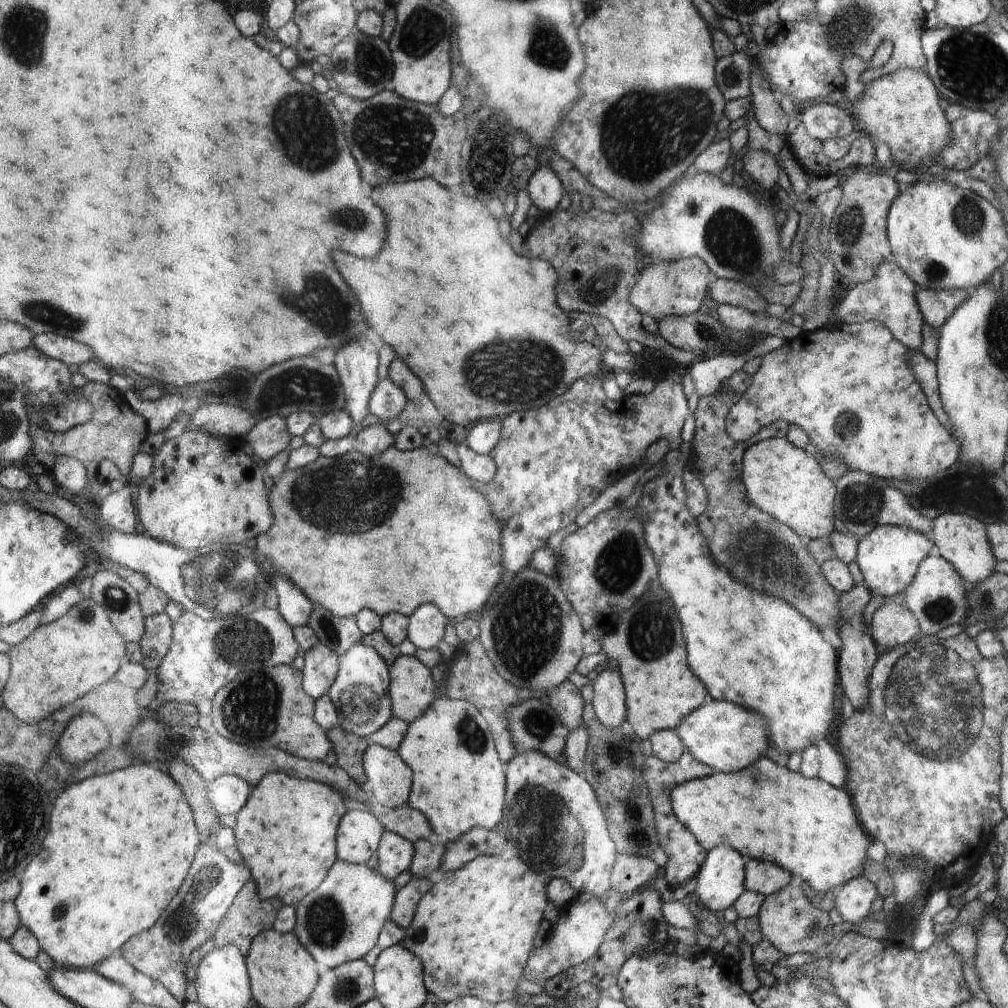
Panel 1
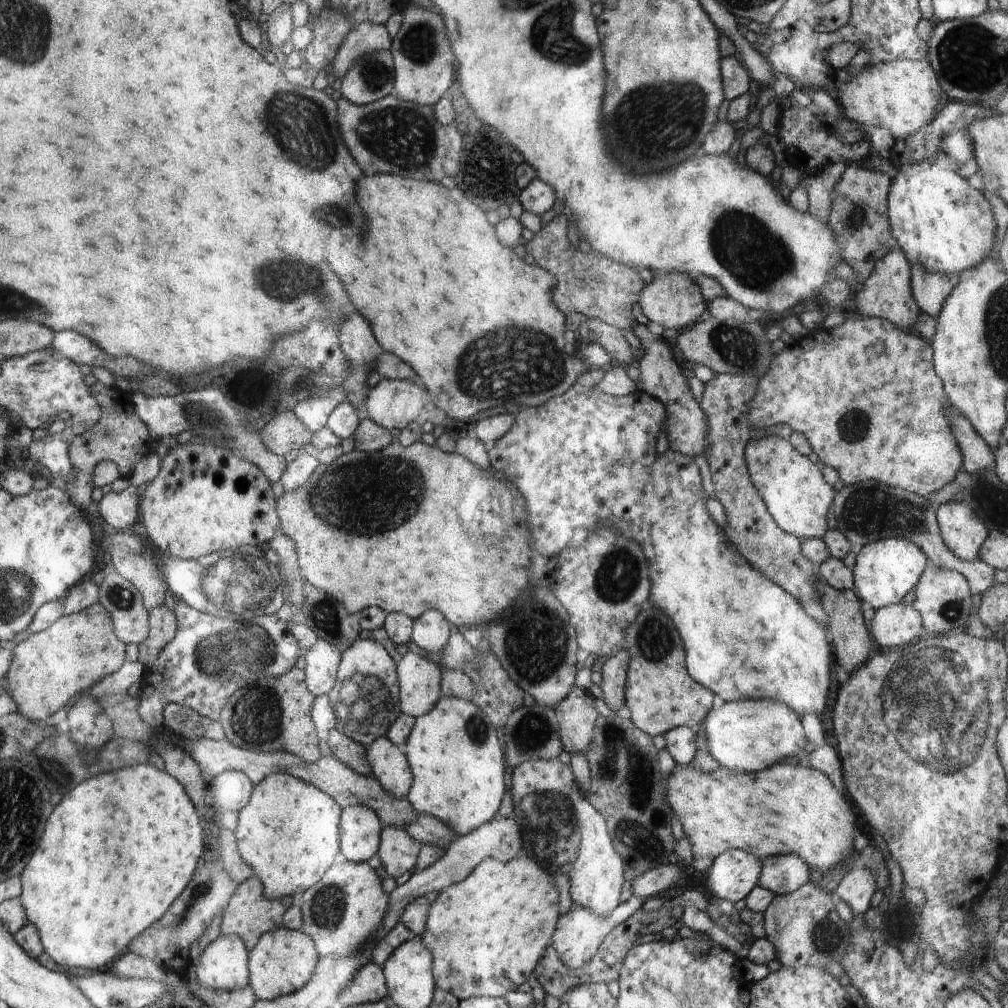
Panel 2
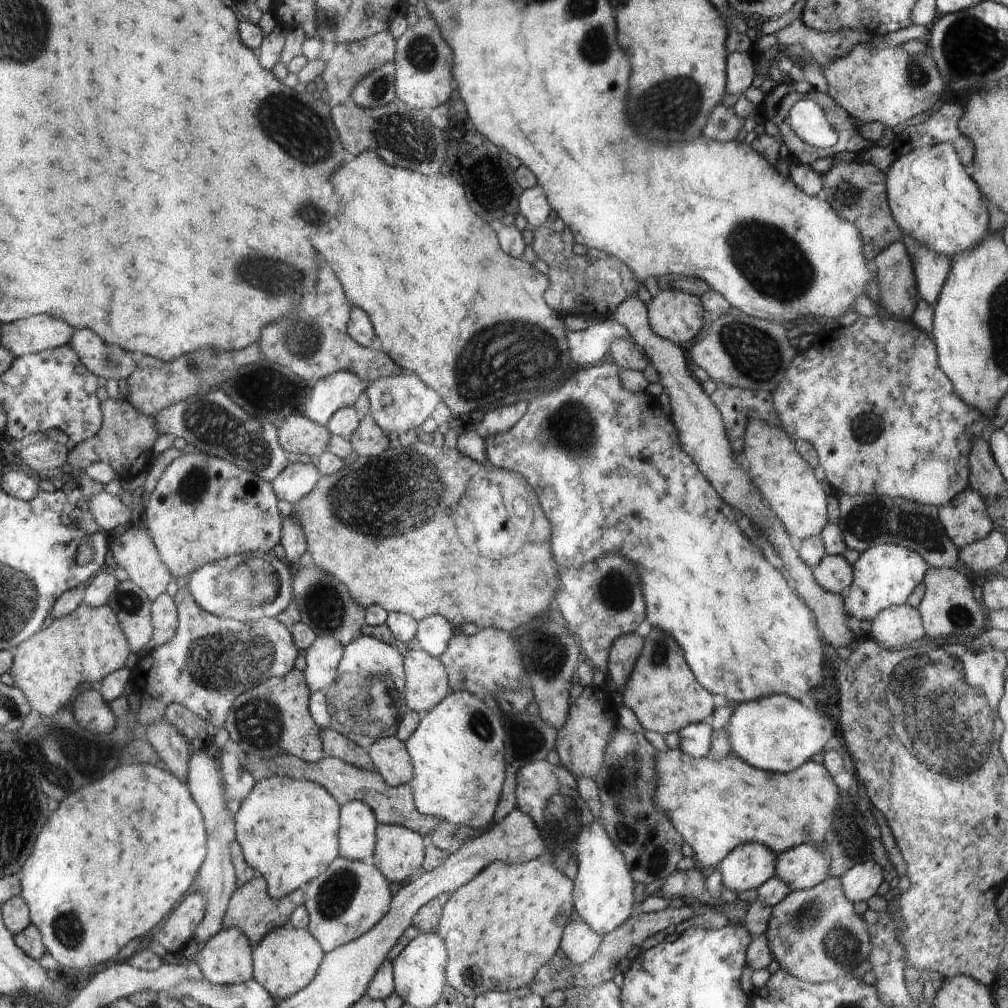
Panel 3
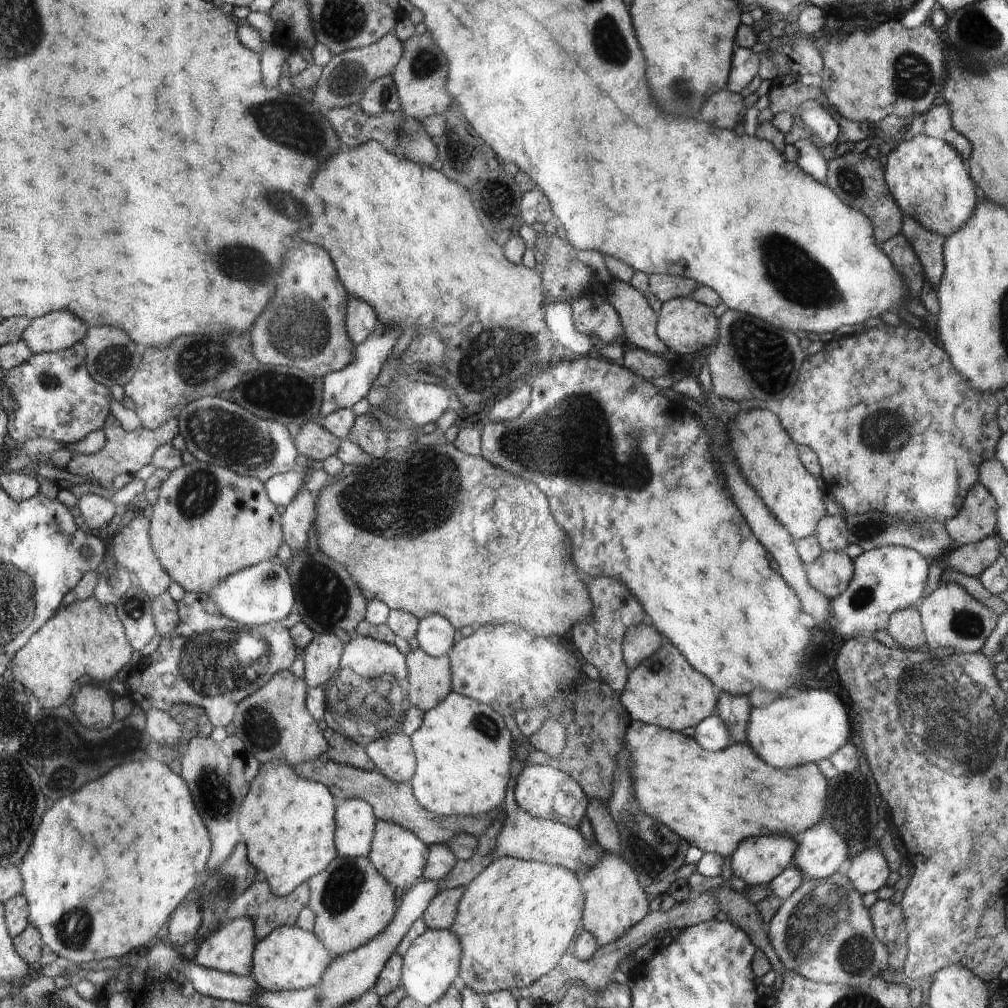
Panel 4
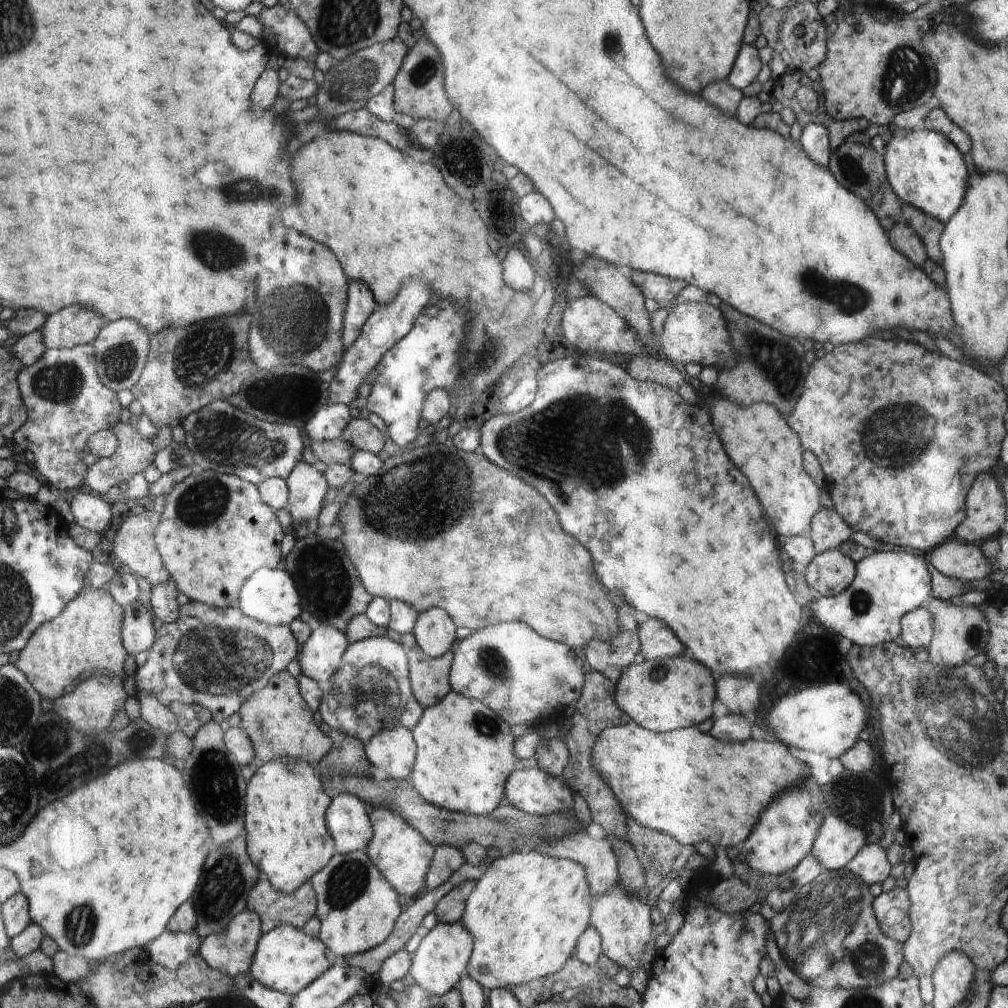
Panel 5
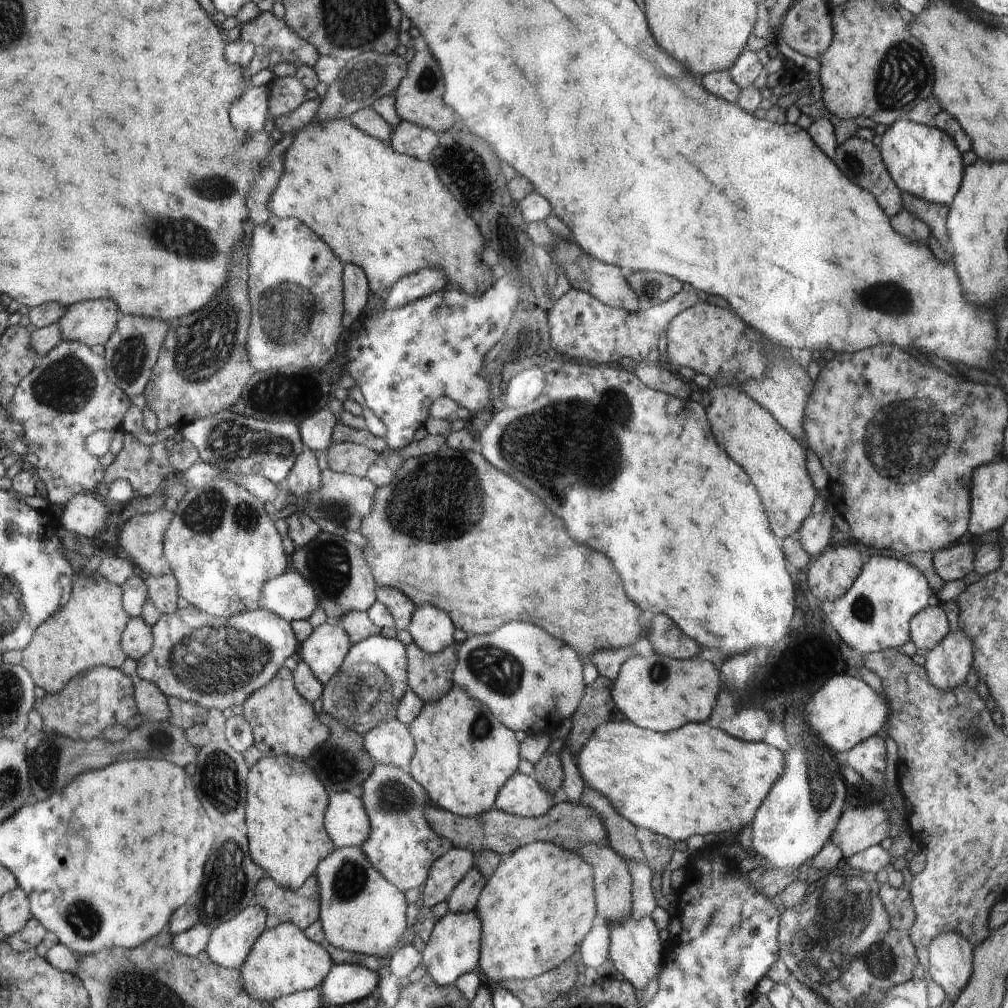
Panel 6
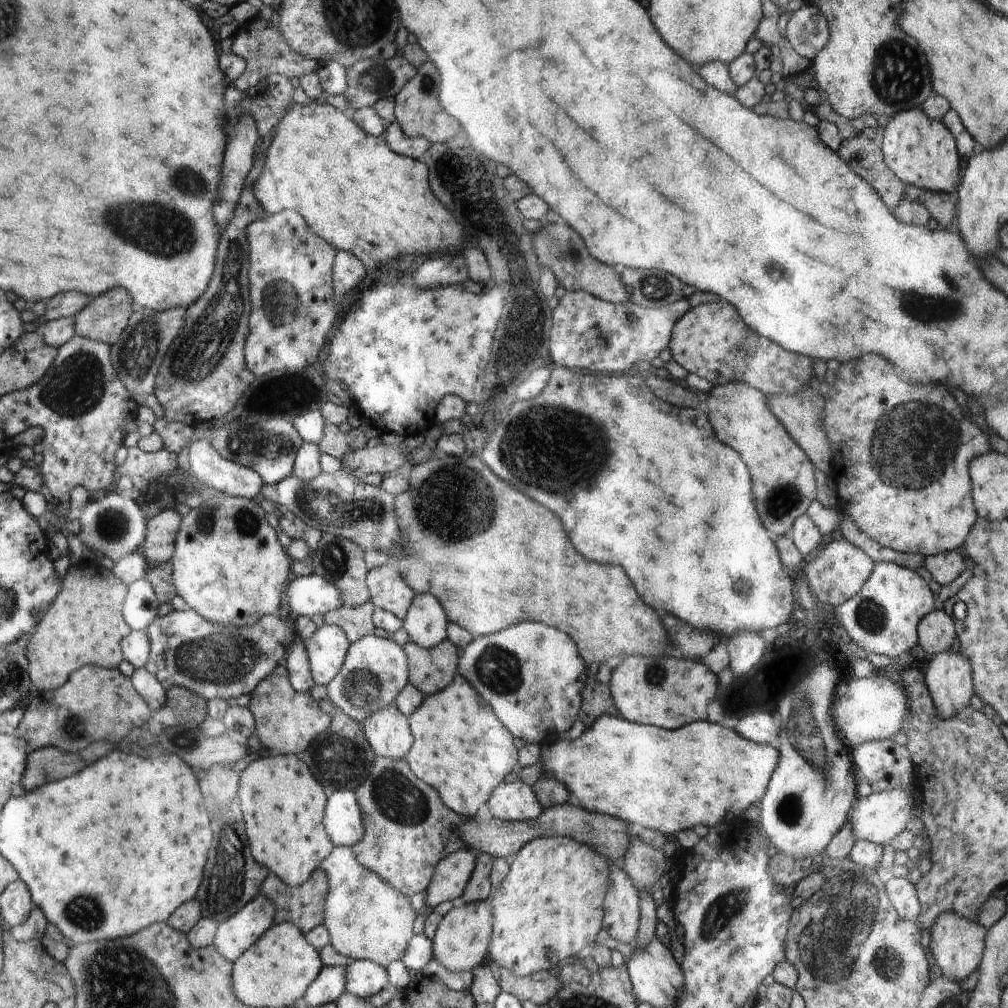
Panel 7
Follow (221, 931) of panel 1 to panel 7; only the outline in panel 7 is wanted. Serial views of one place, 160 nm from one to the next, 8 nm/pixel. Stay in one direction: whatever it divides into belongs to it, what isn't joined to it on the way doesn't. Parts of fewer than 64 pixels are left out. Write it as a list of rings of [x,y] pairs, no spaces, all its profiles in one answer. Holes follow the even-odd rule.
[[[319,867],[310,875],[306,883],[291,887],[275,874],[270,874],[269,878],[262,884],[262,894],[277,904],[276,920],[279,923],[291,922],[297,925],[303,934],[307,935],[314,927],[321,926],[325,922],[325,902],[329,894],[329,877],[325,870]]]

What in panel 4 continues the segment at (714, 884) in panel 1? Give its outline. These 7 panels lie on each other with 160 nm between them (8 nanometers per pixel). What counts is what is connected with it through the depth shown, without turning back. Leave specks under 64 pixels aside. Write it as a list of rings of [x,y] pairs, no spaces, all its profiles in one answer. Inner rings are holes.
[[[788,835],[756,836],[756,838],[750,838],[732,856],[733,876],[736,875],[738,878],[742,878],[746,884],[768,884],[786,867],[792,866],[796,851],[796,838]]]

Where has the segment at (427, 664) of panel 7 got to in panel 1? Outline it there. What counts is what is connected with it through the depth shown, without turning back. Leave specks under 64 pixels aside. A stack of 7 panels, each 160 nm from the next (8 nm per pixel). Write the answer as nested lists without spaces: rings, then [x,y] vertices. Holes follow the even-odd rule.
[[[400,654],[390,665],[390,676],[393,676],[393,687],[389,688],[389,693],[393,696],[395,716],[408,723],[420,718],[430,708],[430,704],[434,700],[434,680],[430,676],[428,667],[424,666],[415,655]]]

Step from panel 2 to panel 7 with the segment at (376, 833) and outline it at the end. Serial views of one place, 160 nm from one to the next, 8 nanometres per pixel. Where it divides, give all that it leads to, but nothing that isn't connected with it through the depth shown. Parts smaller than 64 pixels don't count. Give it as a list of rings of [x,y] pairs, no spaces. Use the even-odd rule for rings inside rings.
[[[338,790],[330,796],[330,808],[326,808],[326,832],[334,836],[336,847],[352,848],[353,844],[361,842],[364,823],[354,790]]]

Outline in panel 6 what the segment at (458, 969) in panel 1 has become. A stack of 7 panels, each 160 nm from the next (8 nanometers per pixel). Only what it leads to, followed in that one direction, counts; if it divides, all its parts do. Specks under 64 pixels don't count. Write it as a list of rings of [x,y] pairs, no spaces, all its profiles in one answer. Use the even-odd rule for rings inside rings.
[[[534,841],[524,847],[520,847],[512,855],[503,856],[501,863],[493,872],[493,875],[487,879],[486,886],[482,889],[474,910],[482,919],[482,928],[484,929],[484,935],[482,935],[481,963],[478,966],[478,972],[482,975],[485,983],[494,987],[500,985],[500,982],[504,982],[506,979],[533,979],[534,977],[544,975],[548,971],[552,971],[554,967],[562,967],[562,962],[564,960],[568,961],[568,958],[576,952],[576,948],[578,946],[580,947],[582,942],[584,942],[586,934],[589,934],[591,931],[590,928],[593,926],[592,920],[598,916],[594,890],[596,890],[596,876],[593,868],[580,858],[579,852],[575,853],[548,841]]]

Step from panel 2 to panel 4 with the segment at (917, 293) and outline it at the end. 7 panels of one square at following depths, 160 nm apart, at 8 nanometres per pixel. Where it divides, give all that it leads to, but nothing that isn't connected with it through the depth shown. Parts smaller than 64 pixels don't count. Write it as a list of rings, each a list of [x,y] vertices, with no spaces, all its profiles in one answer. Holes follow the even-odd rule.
[[[904,214],[901,226],[902,234],[908,239],[921,262],[926,279],[938,288],[944,274],[945,238],[924,228],[914,217]]]

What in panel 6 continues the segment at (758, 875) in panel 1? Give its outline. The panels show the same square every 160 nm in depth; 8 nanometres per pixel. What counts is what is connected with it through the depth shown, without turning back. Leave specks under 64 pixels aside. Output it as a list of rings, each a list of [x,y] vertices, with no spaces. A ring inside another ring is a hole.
[[[882,804],[870,808],[848,808],[839,818],[830,841],[834,841],[843,852],[845,862],[853,854],[866,850],[888,836],[888,814]]]

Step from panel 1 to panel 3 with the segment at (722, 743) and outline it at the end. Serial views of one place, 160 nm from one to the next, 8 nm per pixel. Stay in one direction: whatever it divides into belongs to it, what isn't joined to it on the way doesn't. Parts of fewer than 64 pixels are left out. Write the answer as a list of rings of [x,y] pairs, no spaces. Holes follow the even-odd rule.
[[[768,696],[733,708],[726,732],[732,750],[742,760],[768,772],[786,774],[802,766],[817,752],[823,752],[836,731],[828,716],[822,717],[820,713],[804,708],[798,700]]]

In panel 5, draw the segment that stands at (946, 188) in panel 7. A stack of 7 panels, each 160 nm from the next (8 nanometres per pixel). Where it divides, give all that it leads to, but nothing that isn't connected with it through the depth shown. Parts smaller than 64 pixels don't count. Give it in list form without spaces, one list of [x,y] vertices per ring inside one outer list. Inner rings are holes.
[[[893,130],[892,140],[882,152],[888,182],[904,205],[948,224],[958,212],[968,188],[970,174],[962,154],[950,140],[930,130]]]

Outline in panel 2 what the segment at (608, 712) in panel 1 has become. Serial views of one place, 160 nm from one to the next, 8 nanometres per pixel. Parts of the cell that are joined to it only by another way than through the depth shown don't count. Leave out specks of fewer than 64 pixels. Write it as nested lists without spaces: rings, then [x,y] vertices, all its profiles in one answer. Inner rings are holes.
[[[622,648],[616,656],[612,656],[602,666],[602,682],[599,685],[604,694],[604,702],[617,714],[625,712],[628,671],[631,661],[629,653]]]

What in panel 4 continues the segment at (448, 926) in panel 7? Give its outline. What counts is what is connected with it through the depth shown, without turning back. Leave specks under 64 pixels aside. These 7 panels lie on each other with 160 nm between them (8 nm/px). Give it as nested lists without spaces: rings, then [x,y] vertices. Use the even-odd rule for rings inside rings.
[[[426,929],[402,957],[404,970],[401,974],[401,985],[405,988],[406,995],[417,1000],[422,1006],[436,1003],[460,975],[463,957],[464,947],[457,933],[453,933],[450,929],[441,931]]]

